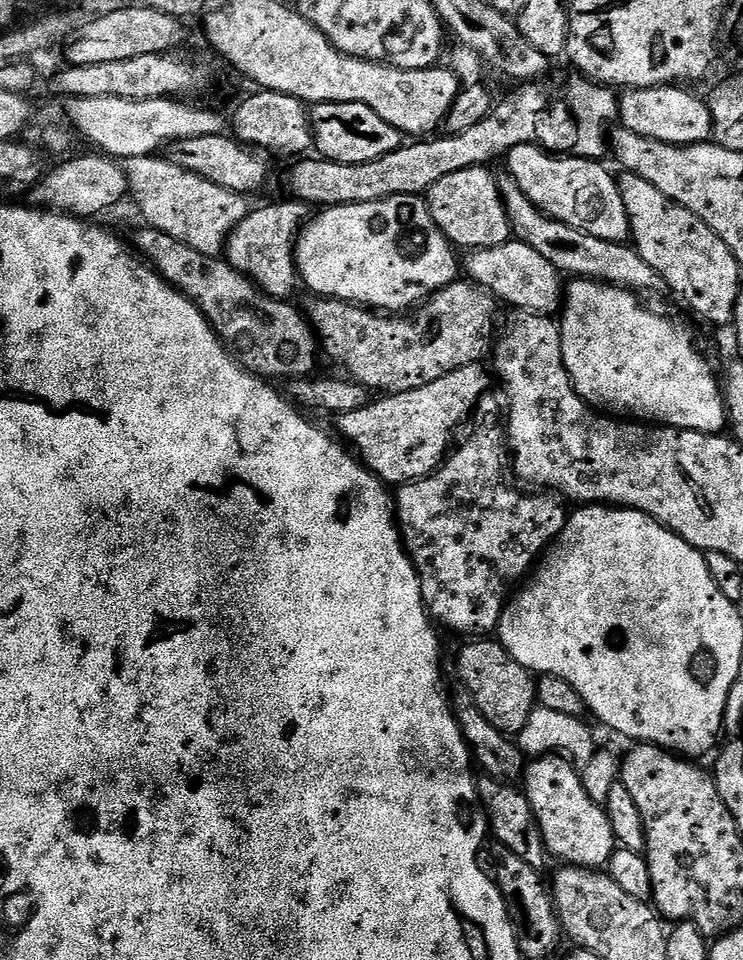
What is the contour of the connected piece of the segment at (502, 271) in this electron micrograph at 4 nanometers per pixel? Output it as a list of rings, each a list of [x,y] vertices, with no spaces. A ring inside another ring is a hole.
[[[515,238],[502,246],[474,248],[463,257],[462,268],[471,283],[491,292],[499,301],[513,304],[516,308],[524,308],[528,314],[556,314],[562,308],[562,274],[546,260],[534,246],[526,246]]]

